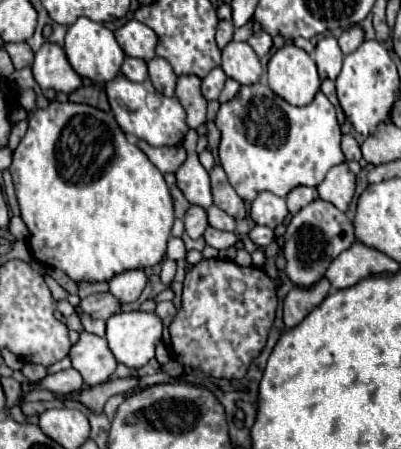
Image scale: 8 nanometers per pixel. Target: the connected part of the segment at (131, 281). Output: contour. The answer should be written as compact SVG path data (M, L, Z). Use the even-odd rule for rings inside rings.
M128 270L128 272L114 276L108 284L110 284L112 296L116 296L120 304L132 304L140 298L146 286L146 274L144 270Z

